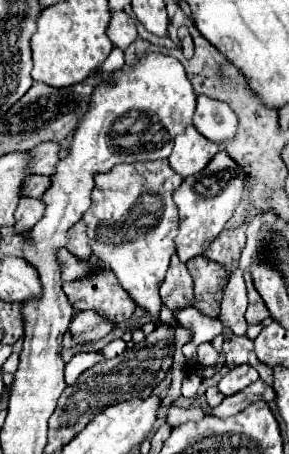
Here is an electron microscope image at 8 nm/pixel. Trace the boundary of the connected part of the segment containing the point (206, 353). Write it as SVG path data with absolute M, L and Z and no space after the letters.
M203 343L199 345L199 365L203 367L213 367L219 359L219 353L211 347L211 343Z

